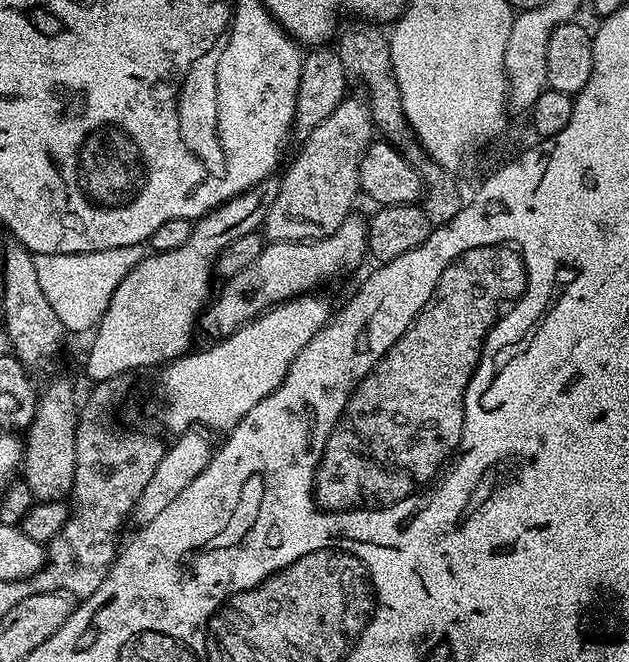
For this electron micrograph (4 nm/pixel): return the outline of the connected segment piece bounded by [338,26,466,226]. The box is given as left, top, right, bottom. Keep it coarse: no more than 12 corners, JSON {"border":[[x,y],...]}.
{"border":[[376,26],[339,33],[349,81],[364,87],[375,131],[400,149],[424,183],[433,226],[464,207],[457,177],[412,135]]}

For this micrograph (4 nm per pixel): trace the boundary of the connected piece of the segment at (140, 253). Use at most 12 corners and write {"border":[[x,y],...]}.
{"border":[[144,244],[35,257],[69,333],[95,329]]}

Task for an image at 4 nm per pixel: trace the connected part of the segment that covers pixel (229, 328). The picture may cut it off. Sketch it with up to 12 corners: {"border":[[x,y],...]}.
{"border":[[347,216],[320,240],[265,243],[198,321],[228,336],[366,260]]}

